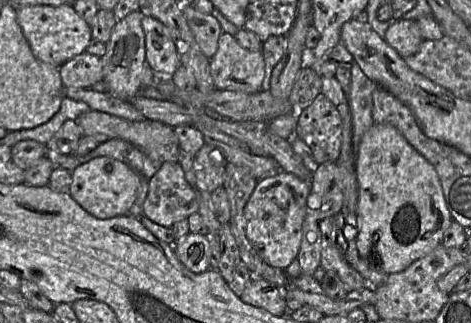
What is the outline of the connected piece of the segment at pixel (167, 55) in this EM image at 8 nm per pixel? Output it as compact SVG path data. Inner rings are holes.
M144 16L142 28L145 35L146 60L151 69L172 76L181 63L176 44L166 27L161 21Z

